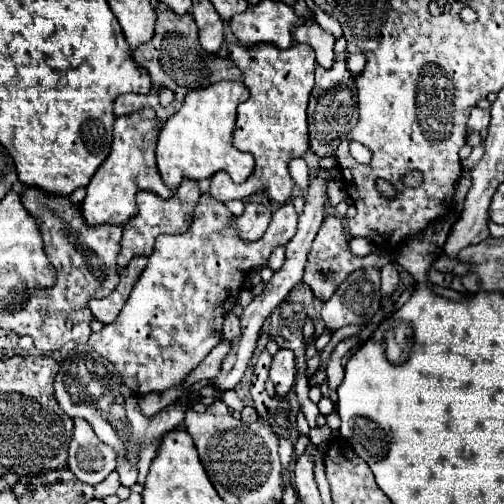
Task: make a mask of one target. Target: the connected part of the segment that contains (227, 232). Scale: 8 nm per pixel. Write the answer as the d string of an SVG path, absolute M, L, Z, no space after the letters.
M203 194L195 206L193 224L187 232L177 236L157 236L155 250L149 256L149 264L133 286L133 292L129 294L129 300L125 302L117 320L113 324L107 324L101 334L91 334L89 346L117 368L127 388L133 390L137 396L149 392L165 392L181 386L185 378L211 352L211 348L221 340L223 320L235 308L239 290L243 288L247 274L255 266L263 266L275 246L287 244L293 238L297 230L297 218L299 216L295 214L293 204L283 204L281 208L277 208L277 212L273 212L273 220L261 240L241 240L241 236L237 236L237 230L233 228L233 214L227 210L227 206L213 200L211 194Z

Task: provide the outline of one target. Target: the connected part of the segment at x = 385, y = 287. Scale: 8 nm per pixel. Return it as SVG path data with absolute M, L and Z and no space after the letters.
M394 262L385 265L381 269L381 295L382 299L391 296L400 279L400 274L394 266Z

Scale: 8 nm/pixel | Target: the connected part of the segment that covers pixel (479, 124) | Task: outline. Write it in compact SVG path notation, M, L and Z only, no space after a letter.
M473 108L471 114L469 114L469 120L467 120L467 136L471 132L481 132L489 126L489 120L491 120L491 114L489 110L481 110L481 108Z

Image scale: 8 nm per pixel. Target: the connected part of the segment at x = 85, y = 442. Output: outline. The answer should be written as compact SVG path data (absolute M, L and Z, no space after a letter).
M75 418L75 432L69 446L69 470L91 486L115 470L115 454L99 442L87 420Z

